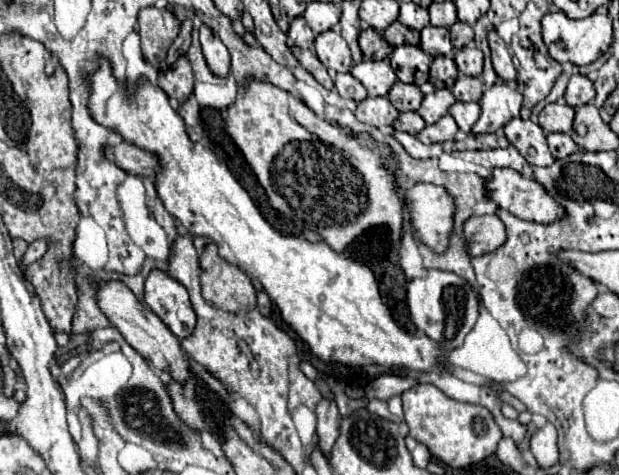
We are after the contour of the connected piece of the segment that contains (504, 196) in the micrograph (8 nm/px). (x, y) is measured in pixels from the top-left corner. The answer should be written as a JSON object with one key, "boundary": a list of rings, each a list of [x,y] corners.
{"boundary":[[[494,169],[492,179],[486,183],[486,189],[494,203],[498,203],[502,209],[510,211],[520,219],[534,221],[534,223],[554,223],[556,219],[564,219],[564,207],[560,207],[560,203],[552,195],[548,195],[548,191],[540,187],[540,183],[522,177],[514,169]]]}

